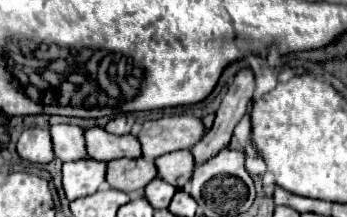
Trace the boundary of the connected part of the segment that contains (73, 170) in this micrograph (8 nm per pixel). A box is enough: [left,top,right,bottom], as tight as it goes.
[62,159,106,201]

